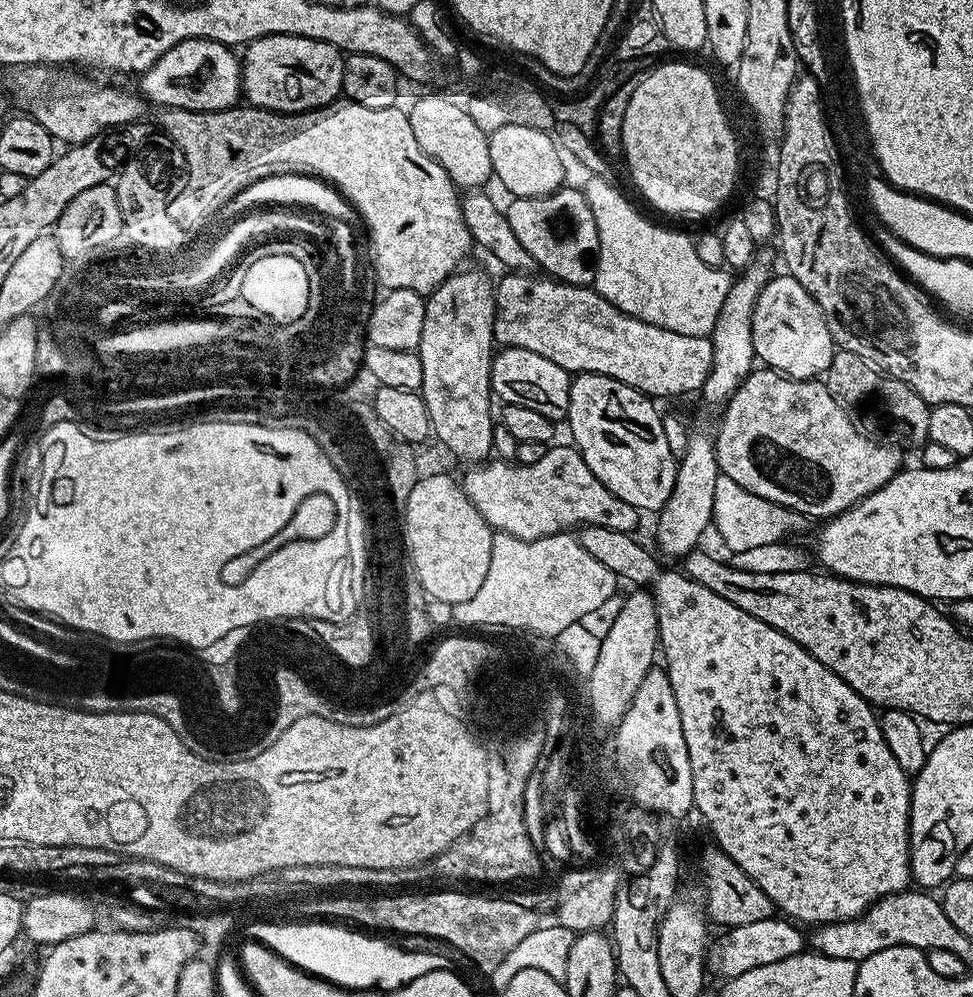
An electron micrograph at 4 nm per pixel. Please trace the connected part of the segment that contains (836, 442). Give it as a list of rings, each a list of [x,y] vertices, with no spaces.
[[[763,366],[753,369],[753,372],[743,380],[742,386],[735,391],[734,395],[728,400],[728,403],[725,404],[723,412],[724,414],[720,420],[718,430],[716,429],[714,436],[715,452],[718,458],[720,472],[728,476],[728,478],[731,478],[732,481],[739,484],[739,486],[744,488],[748,493],[758,495],[768,501],[798,511],[812,520],[817,520],[817,518],[829,520],[835,516],[839,516],[847,509],[852,508],[853,505],[864,497],[868,497],[870,494],[881,489],[882,486],[892,480],[903,467],[901,452],[903,449],[899,445],[886,444],[883,441],[875,441],[871,437],[865,436],[849,418],[848,412],[845,411],[839,402],[833,398],[833,395],[830,394],[827,383],[819,379],[790,379],[788,376],[774,371],[772,368],[765,368]]]

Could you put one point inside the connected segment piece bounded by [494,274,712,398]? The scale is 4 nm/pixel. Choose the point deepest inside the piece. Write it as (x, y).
(586, 333)

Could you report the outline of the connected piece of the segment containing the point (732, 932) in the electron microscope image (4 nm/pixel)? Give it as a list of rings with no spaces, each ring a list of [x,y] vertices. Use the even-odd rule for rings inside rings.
[[[769,918],[762,922],[746,922],[746,926],[727,929],[723,934],[711,941],[706,953],[706,964],[720,975],[720,978],[729,980],[738,978],[738,974],[746,974],[746,970],[757,969],[758,966],[769,965],[770,962],[782,962],[786,958],[799,956],[806,948],[806,936],[799,932],[791,919]]]

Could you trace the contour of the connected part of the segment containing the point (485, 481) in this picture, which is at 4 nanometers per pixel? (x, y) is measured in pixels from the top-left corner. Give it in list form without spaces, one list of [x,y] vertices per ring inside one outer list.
[[[565,444],[549,447],[533,464],[508,463],[492,458],[483,466],[469,467],[472,469],[462,479],[462,487],[470,502],[474,502],[478,514],[486,518],[493,530],[519,540],[537,540],[585,525],[622,532],[634,529],[638,509],[622,502],[622,498],[598,482],[578,449]]]

